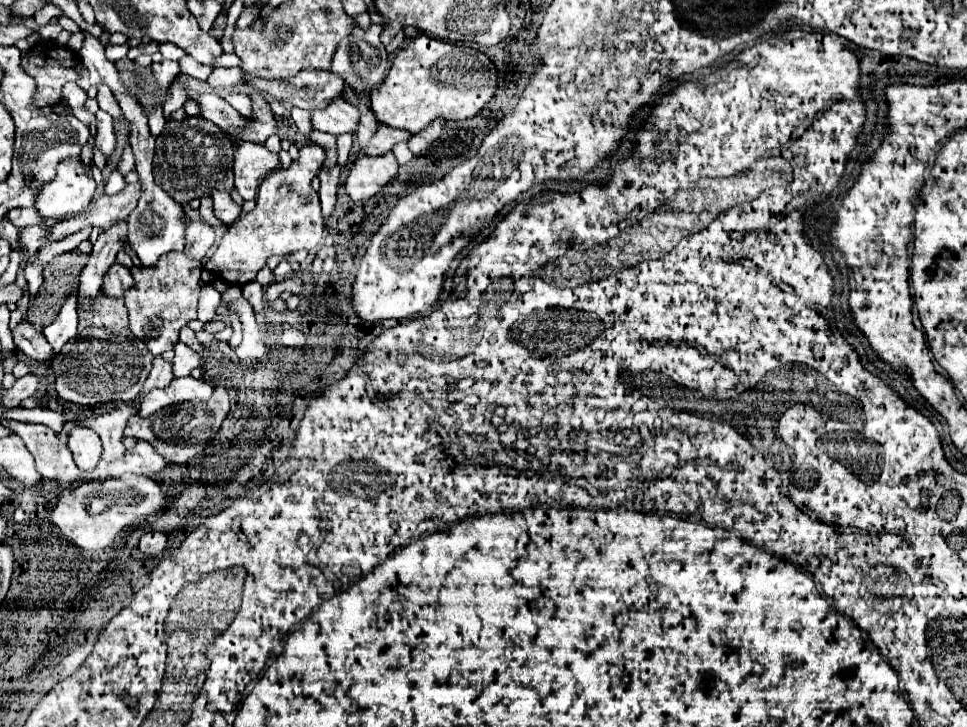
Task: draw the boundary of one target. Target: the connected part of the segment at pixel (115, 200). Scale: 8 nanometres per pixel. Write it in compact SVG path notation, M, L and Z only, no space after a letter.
M140 183L127 184L120 194L114 194L114 196L102 194L100 198L94 200L94 204L88 210L84 210L82 214L78 214L74 218L66 218L62 222L56 222L54 226L46 226L46 232L48 232L50 240L62 240L86 226L106 228L112 222L116 222L118 218L120 220L126 218L128 212L136 206L140 194Z

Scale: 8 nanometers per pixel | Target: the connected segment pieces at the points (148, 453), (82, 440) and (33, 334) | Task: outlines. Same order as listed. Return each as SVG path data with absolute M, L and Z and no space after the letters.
M138 440L132 450L126 450L120 460L110 462L110 476L120 476L126 472L132 474L142 474L142 476L154 476L160 470L166 468L166 462L156 450L146 442Z
M72 428L68 434L68 448L74 456L74 462L80 470L92 472L98 464L98 458L102 454L102 442L100 436L90 428Z
M26 320L18 322L12 328L12 338L14 338L16 350L26 354L28 358L32 358L36 362L44 362L44 360L50 358L50 344L48 344L48 340L44 338L44 334L40 330L36 330Z

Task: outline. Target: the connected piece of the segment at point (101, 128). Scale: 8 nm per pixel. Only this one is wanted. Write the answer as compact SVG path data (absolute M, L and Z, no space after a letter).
M104 110L96 112L96 122L98 122L98 130L96 130L96 146L104 152L104 156L110 156L114 152L116 146L116 134L114 134L114 120L110 114L106 114Z

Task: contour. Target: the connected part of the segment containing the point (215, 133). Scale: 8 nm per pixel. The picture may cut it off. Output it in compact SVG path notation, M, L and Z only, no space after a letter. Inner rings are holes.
M198 116L184 120L168 120L162 134L156 138L154 154L154 178L156 182L180 204L192 198L202 198L212 190L230 192L234 186L232 174L232 154L236 146L216 128L212 122Z

